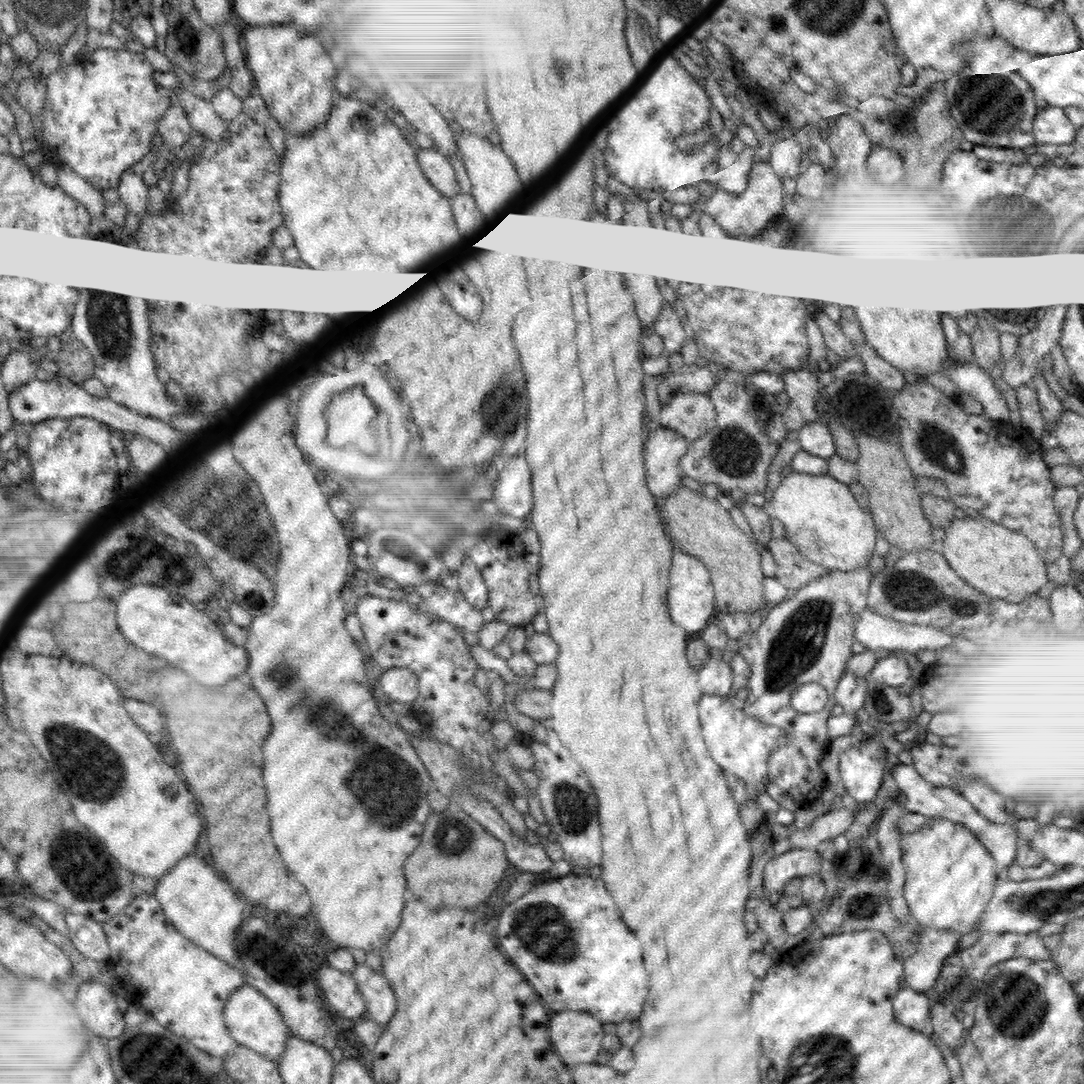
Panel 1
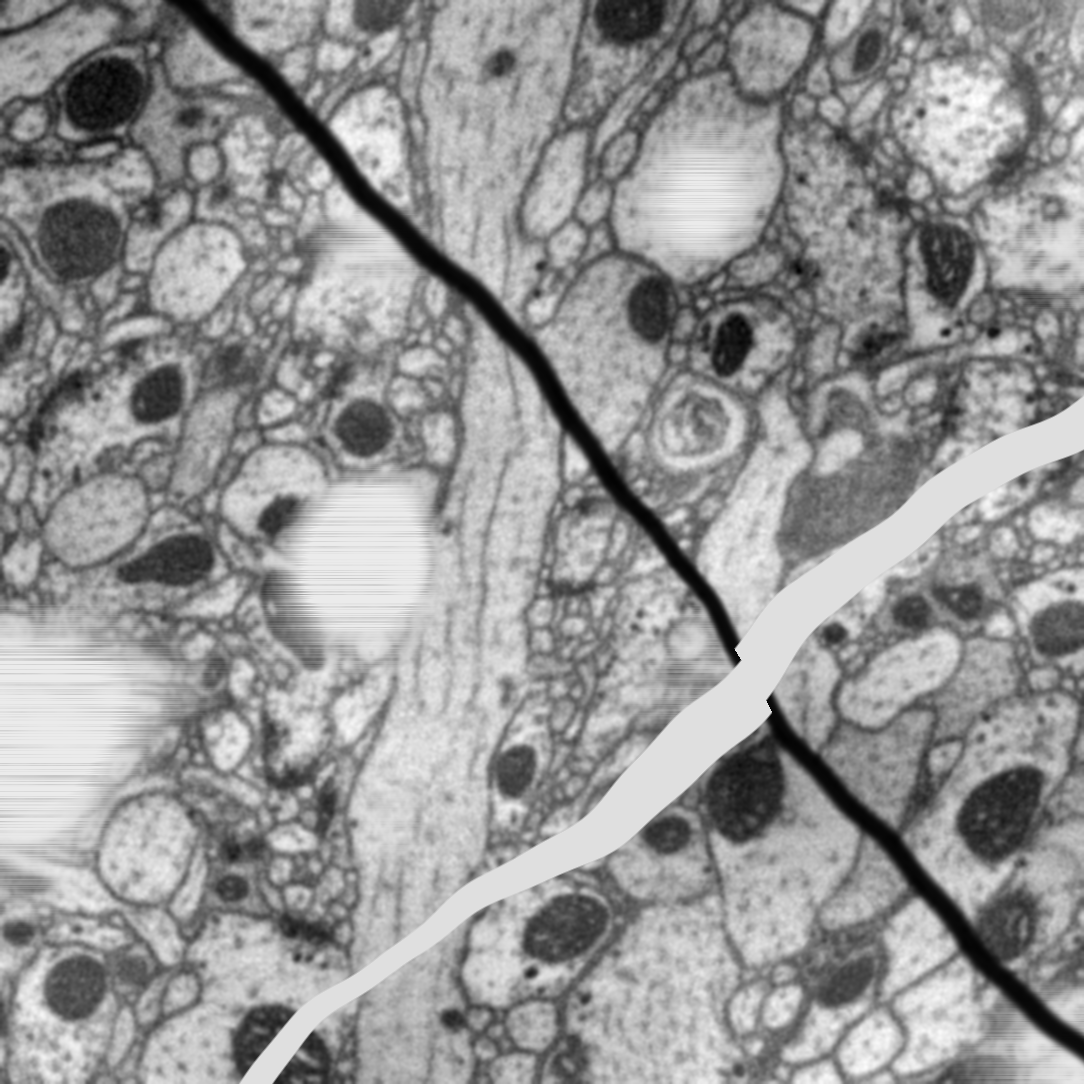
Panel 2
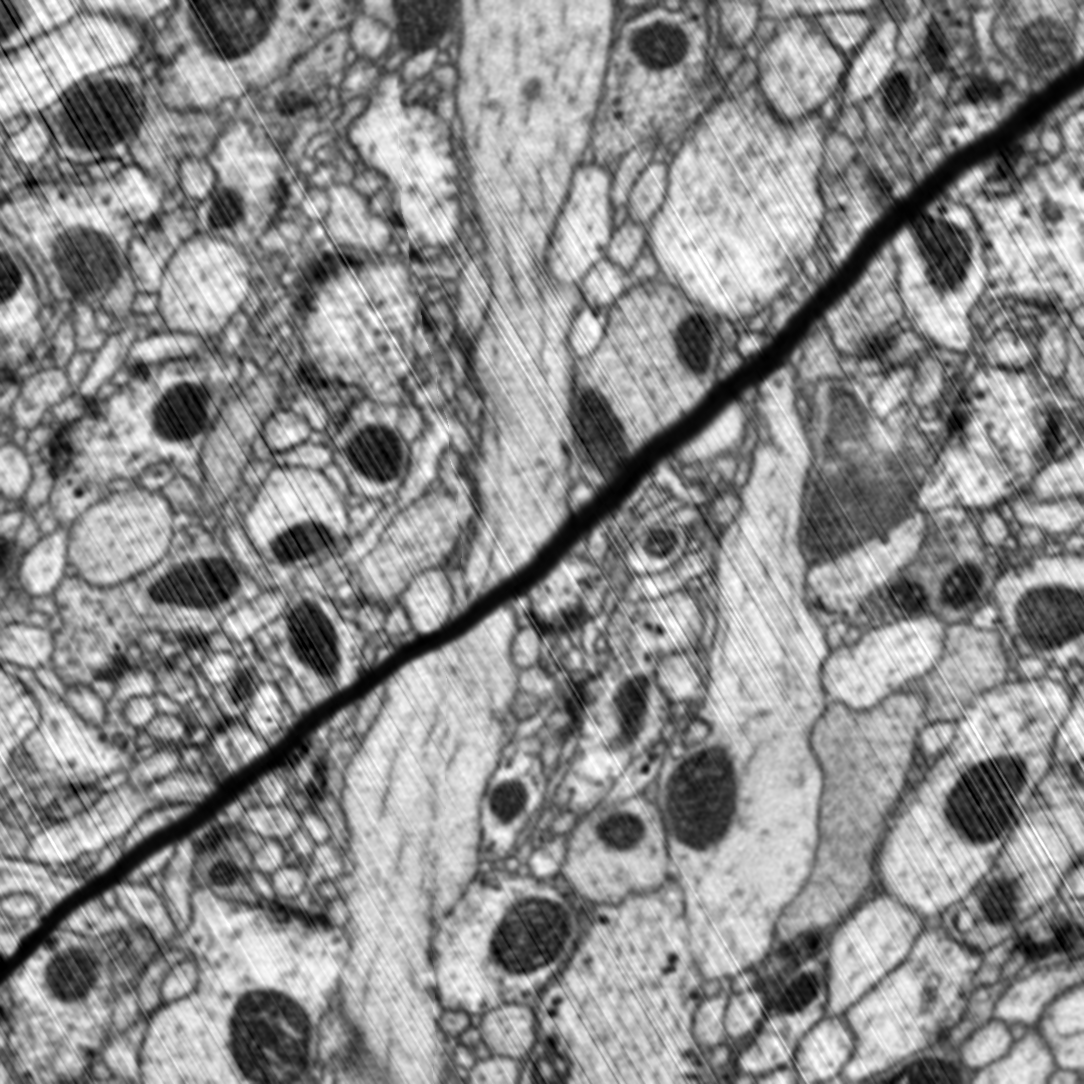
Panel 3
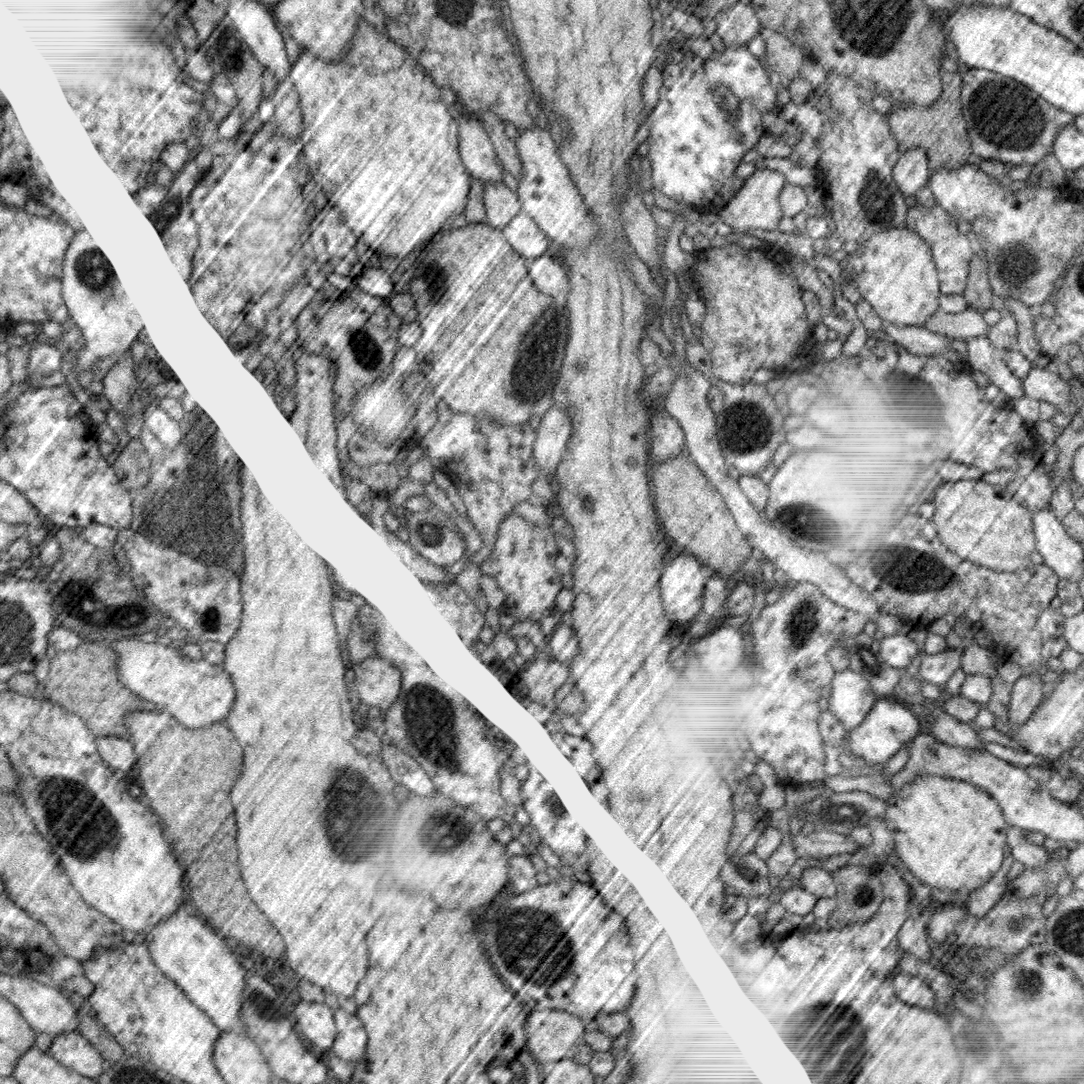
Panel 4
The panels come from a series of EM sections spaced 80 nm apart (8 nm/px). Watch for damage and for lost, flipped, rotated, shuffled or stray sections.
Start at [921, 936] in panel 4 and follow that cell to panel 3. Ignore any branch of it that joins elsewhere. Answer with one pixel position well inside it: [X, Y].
[177, 879]

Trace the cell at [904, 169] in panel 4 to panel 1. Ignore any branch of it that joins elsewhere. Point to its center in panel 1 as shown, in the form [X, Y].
[884, 166]

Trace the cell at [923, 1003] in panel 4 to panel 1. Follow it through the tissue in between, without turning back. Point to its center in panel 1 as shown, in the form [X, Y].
[911, 1008]

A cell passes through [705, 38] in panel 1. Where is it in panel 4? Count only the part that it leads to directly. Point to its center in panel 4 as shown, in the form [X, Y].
[736, 25]

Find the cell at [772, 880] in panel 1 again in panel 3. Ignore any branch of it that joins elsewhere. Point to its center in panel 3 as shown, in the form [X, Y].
[275, 822]

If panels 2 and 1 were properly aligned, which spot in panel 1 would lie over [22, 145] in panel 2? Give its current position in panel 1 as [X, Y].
[1069, 150]

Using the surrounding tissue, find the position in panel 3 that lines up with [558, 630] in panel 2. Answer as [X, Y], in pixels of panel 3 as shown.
[550, 666]

